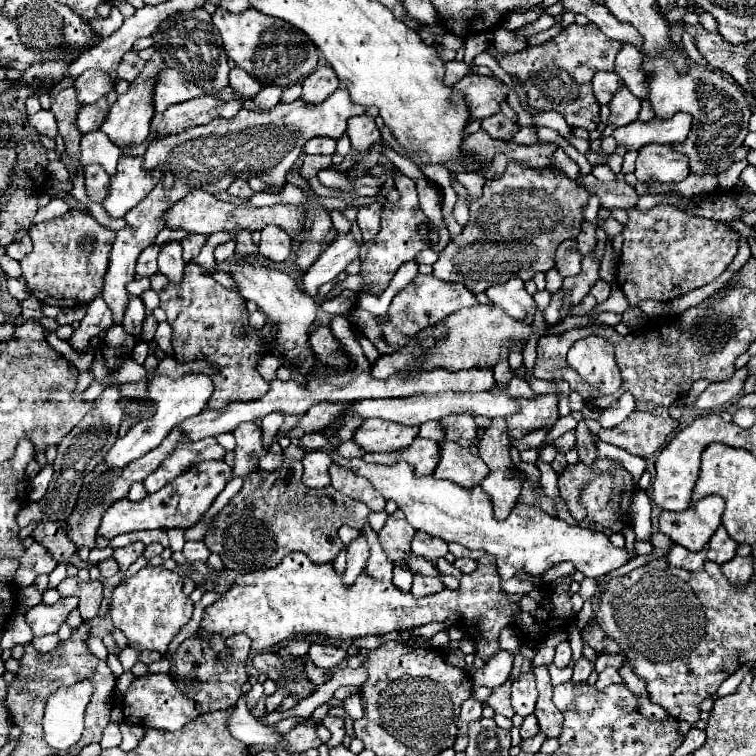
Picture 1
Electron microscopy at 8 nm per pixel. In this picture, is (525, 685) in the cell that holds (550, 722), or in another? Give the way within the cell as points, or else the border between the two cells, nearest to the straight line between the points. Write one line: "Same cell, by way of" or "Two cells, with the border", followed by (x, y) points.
Two cells, with the border (532, 670), (536, 677), (536, 686), (538, 689), (538, 699), (534, 710), (534, 714)

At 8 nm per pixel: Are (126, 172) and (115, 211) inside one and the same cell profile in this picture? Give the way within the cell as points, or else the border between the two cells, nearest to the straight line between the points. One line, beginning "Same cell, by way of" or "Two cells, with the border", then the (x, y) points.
Same cell, by way of (125, 192)

